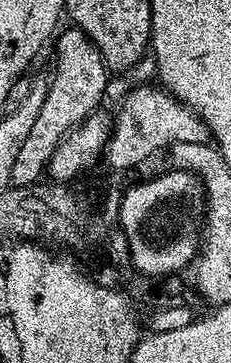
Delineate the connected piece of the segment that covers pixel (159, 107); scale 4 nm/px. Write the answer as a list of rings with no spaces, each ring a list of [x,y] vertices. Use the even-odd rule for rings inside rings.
[[[143,85],[140,89],[133,90],[124,99],[123,106],[120,107],[119,114],[115,117],[115,125],[113,121],[113,128],[110,130],[107,139],[107,143],[115,143],[115,147],[106,149],[105,155],[113,155],[117,159],[117,163],[122,163],[125,168],[130,166],[139,167],[152,160],[152,157],[145,155],[143,151],[139,153],[137,147],[131,145],[131,137],[139,137],[139,129],[147,129],[147,121],[163,121],[165,151],[171,148],[170,143],[167,142],[167,137],[201,137],[201,135],[209,135],[207,124],[192,109],[182,105],[166,89],[152,85]],[[117,141],[119,141],[119,145],[117,145]]]

